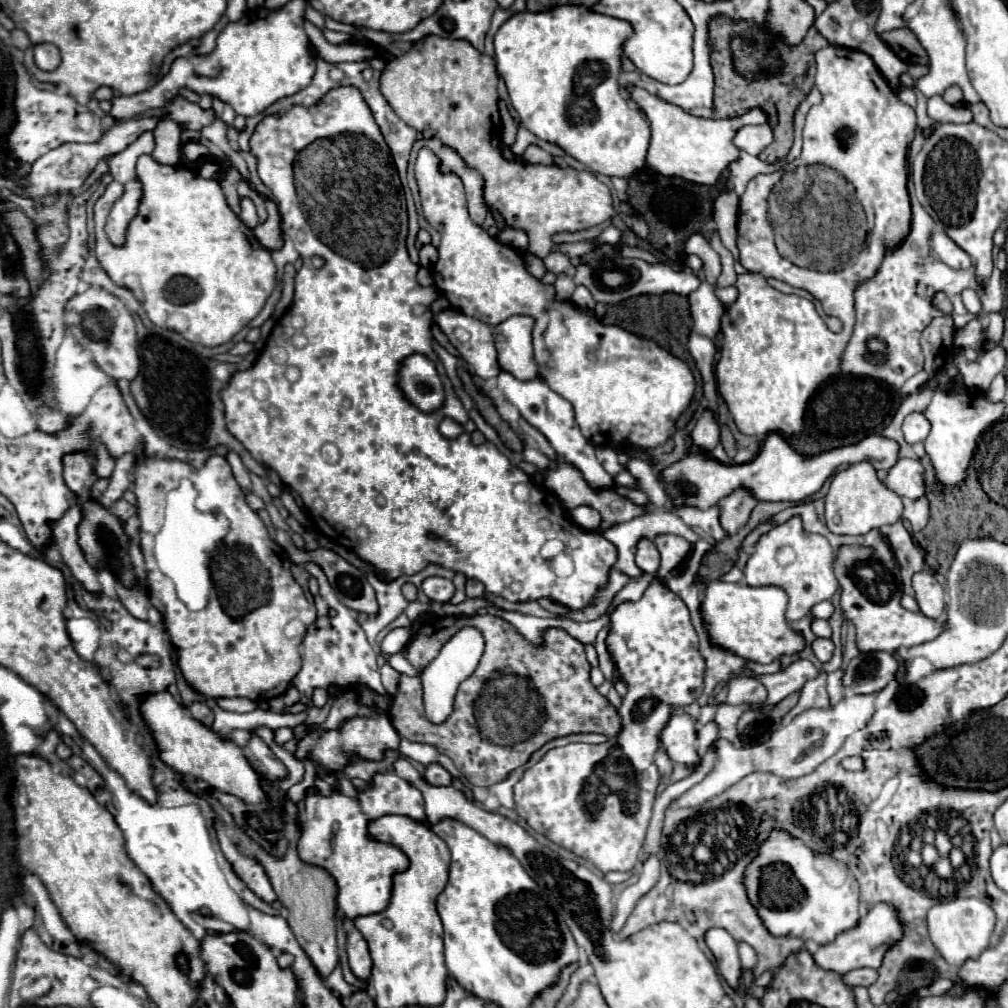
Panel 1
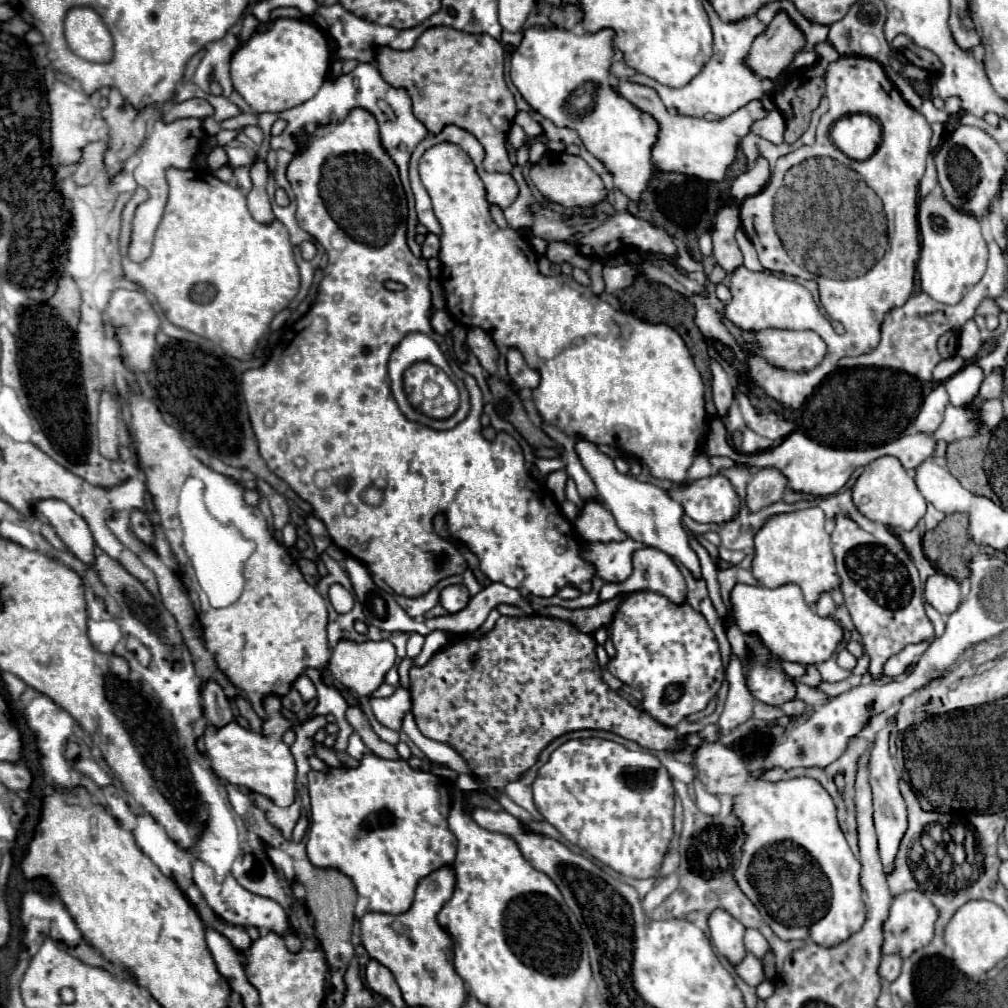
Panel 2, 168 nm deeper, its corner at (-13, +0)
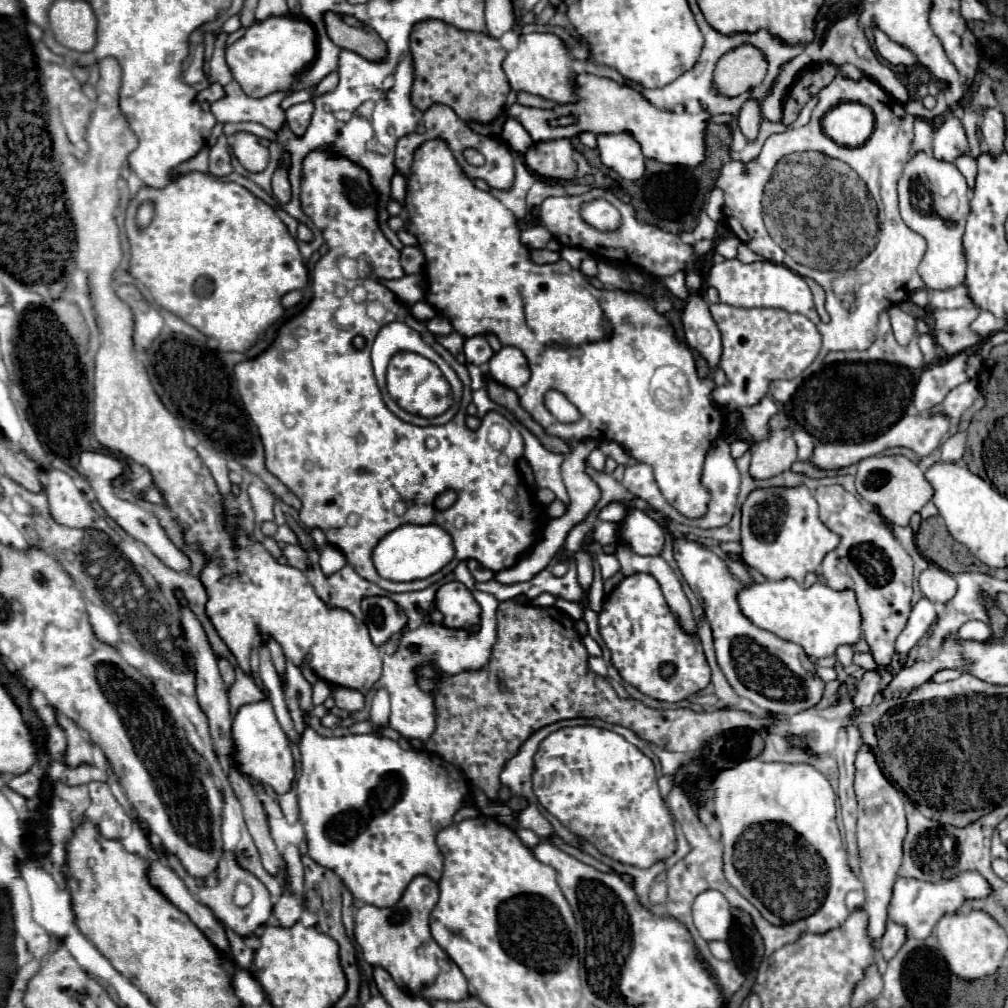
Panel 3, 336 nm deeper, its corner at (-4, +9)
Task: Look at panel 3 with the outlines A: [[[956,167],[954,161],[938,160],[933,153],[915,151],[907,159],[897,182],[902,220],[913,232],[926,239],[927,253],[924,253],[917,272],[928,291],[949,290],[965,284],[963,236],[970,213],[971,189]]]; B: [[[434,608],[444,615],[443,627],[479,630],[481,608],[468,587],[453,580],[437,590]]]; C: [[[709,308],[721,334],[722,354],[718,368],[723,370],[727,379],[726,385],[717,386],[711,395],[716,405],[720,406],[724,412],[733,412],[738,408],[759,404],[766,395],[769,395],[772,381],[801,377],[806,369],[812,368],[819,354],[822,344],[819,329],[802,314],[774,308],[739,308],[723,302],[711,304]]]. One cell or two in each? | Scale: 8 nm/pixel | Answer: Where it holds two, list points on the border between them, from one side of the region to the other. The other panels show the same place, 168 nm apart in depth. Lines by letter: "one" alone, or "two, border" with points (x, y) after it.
A: one
B: one
C: one

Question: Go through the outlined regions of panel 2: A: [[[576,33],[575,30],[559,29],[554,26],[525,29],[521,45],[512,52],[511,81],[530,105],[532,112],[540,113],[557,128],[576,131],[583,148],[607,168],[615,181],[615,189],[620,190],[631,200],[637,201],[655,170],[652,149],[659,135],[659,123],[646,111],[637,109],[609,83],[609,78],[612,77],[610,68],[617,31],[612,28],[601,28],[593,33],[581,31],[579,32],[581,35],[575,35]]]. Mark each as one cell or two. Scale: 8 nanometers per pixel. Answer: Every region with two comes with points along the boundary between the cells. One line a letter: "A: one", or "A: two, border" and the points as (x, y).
A: one

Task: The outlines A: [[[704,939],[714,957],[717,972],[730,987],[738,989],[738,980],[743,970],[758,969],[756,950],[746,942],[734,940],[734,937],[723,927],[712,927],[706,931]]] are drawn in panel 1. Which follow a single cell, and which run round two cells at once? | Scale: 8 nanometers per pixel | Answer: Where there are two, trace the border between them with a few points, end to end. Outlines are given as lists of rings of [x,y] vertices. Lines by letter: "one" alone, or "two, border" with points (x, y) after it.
A: two, border (738, 942), (737, 954), (743, 969)

